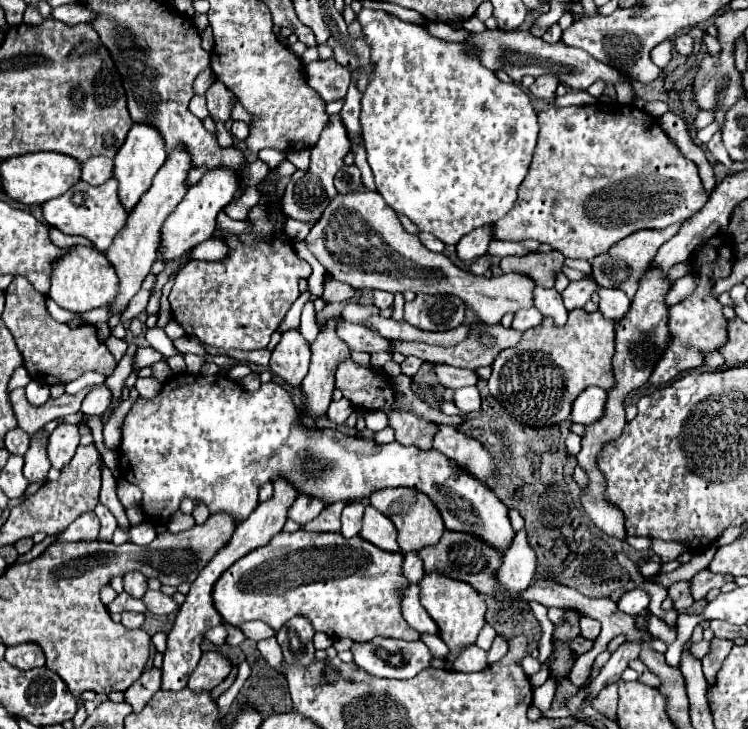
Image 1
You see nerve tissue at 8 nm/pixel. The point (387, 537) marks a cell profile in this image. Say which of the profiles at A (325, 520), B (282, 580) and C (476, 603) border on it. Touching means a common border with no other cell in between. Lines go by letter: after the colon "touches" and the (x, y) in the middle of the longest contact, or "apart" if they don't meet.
A: apart
B: touches (377, 545)
C: apart

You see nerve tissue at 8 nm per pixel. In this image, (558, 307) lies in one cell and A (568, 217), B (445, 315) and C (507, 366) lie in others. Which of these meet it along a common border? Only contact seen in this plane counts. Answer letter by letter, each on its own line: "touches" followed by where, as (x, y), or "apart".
A: apart
B: apart
C: touches (556, 324)

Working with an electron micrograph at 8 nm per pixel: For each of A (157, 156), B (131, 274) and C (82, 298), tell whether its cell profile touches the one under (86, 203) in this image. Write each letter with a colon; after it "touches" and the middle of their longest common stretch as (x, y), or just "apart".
A: touches (118, 195)
B: touches (125, 223)
C: touches (98, 250)

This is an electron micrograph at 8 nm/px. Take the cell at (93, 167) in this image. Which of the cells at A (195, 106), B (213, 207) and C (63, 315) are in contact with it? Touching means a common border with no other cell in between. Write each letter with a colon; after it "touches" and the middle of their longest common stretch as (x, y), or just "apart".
A: apart
B: apart
C: apart

